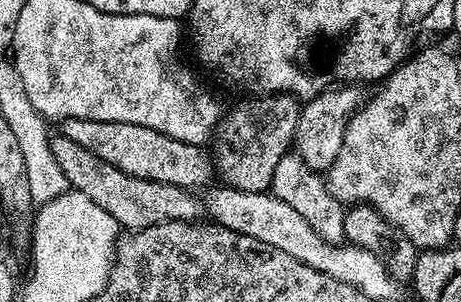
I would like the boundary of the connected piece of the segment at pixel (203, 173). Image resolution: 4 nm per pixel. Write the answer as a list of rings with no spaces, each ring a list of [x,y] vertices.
[[[66,118],[62,122],[62,132],[66,140],[74,140],[74,144],[86,148],[86,152],[94,152],[98,160],[106,160],[106,164],[114,164],[114,168],[126,172],[126,176],[138,176],[158,184],[174,184],[190,191],[195,191],[196,186],[207,187],[207,182],[214,178],[214,162],[208,159],[205,149],[142,124]]]

